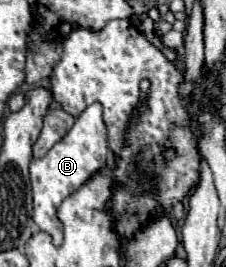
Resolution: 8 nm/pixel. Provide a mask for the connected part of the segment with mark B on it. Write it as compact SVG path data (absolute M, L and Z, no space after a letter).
M92 103L86 107L74 121L72 129L62 141L58 141L44 157L32 159L30 179L32 179L32 197L34 197L34 223L52 235L54 243L62 243L62 225L56 217L58 205L72 195L84 181L88 181L96 171L104 169L110 157L108 147L108 129L102 121L102 107Z

